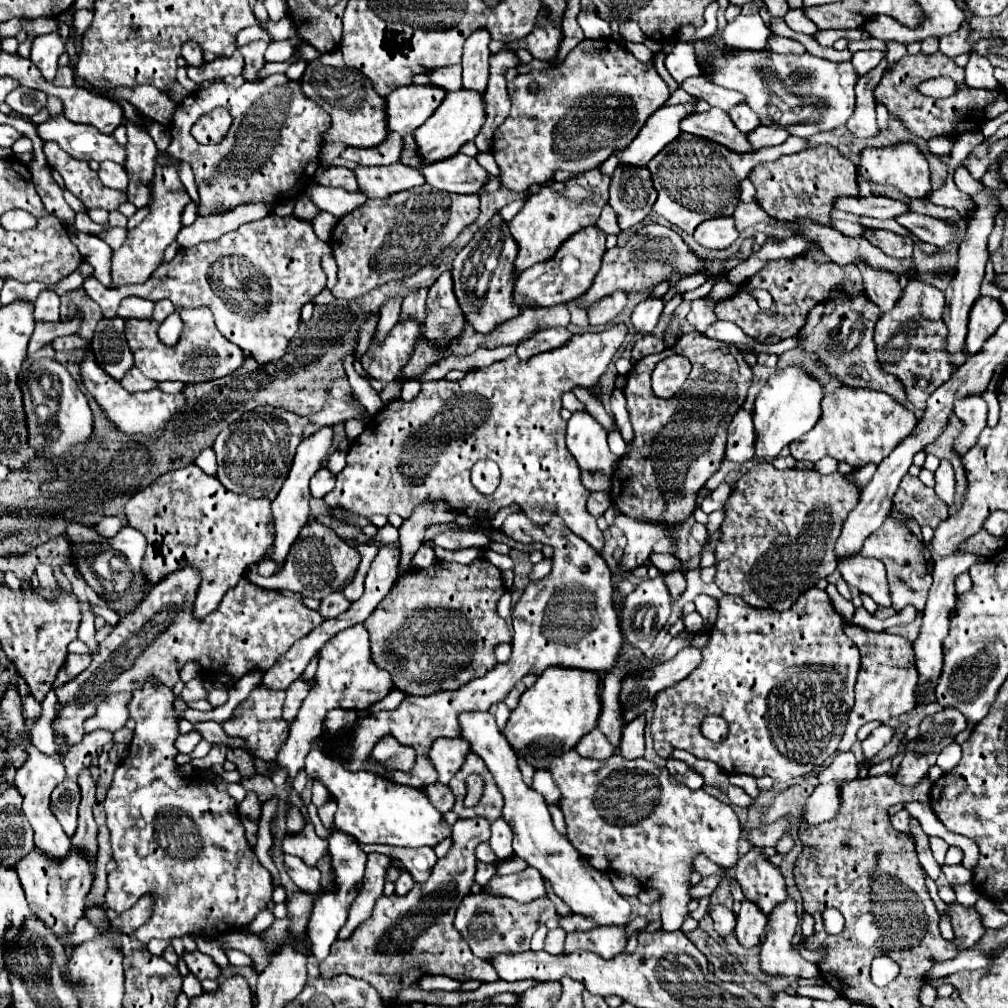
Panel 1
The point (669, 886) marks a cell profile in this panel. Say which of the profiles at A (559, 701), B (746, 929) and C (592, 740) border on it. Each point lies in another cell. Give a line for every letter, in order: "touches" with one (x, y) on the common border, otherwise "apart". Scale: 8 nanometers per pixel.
A: touches (558, 755)
B: apart
C: touches (592, 758)

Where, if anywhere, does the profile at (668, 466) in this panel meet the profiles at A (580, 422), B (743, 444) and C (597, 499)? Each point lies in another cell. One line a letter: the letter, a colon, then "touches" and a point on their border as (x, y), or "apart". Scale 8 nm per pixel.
A: touches (616, 467)
B: touches (727, 430)
C: touches (610, 498)

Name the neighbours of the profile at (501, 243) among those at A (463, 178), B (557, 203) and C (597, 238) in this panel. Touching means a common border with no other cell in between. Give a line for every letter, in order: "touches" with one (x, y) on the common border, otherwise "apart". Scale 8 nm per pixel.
A: apart
B: touches (516, 248)
C: touches (513, 295)

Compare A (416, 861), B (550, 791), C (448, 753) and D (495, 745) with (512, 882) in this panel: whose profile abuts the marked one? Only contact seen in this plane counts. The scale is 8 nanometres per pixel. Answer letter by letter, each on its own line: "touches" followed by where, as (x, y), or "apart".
A: apart
B: apart
C: apart
D: touches (536, 869)

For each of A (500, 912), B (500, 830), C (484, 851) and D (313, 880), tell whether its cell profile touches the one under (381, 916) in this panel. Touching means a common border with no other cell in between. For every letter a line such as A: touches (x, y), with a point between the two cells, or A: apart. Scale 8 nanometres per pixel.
A: touches (462, 935)
B: touches (490, 831)
C: touches (476, 847)
D: apart

